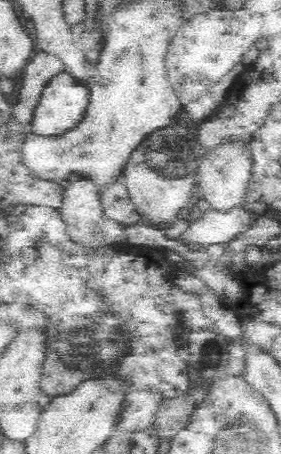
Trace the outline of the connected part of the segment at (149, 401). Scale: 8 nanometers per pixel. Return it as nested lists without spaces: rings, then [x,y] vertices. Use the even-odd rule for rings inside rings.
[[[155,388],[136,390],[125,405],[125,413],[118,429],[142,431],[151,424],[155,424],[160,407],[165,403],[166,397]]]

